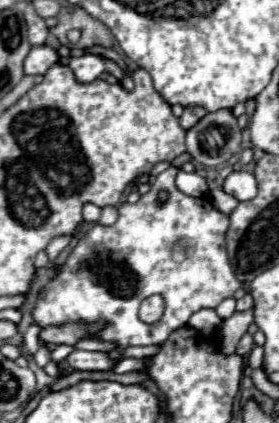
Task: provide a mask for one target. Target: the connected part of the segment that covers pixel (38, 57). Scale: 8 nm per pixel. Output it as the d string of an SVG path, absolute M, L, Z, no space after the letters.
M46 45L32 47L32 51L28 53L28 57L24 61L24 73L26 75L44 75L56 61L58 61L56 49L50 49Z

